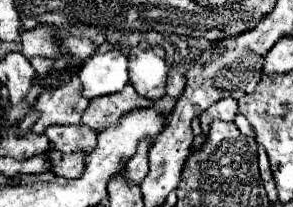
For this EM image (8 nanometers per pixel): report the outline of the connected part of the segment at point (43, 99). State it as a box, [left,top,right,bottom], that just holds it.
[33,74,89,134]

